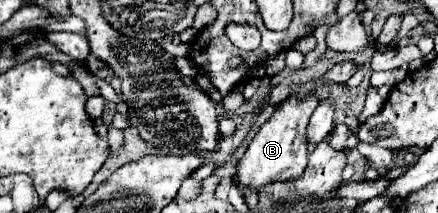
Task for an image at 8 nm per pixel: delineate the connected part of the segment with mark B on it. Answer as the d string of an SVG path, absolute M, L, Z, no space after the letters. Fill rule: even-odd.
M315 94L301 98L289 96L275 112L273 116L257 130L255 138L251 140L247 152L243 154L239 166L237 166L237 188L239 192L245 192L247 188L257 190L271 182L287 182L295 180L303 174L307 166L307 124L313 114L313 110L319 106L319 98Z

